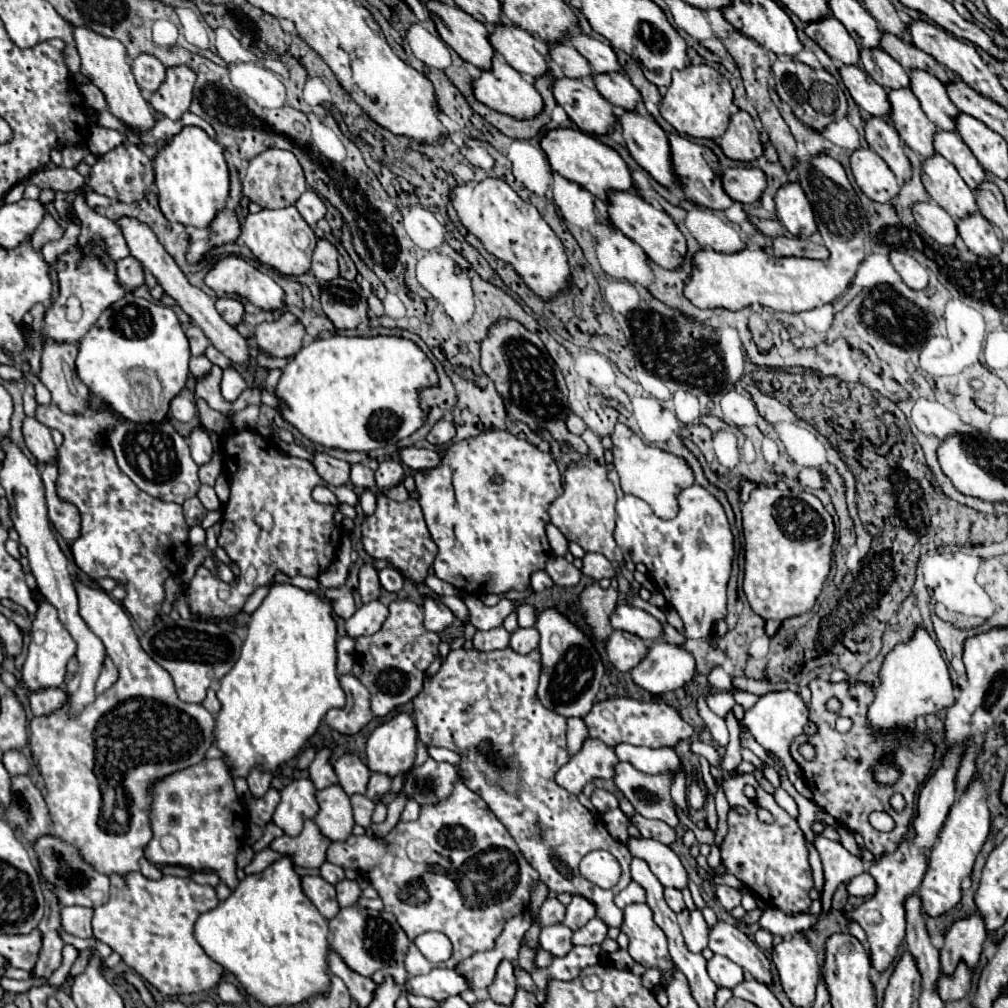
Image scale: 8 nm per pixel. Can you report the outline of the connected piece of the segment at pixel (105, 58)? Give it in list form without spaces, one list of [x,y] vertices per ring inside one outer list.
[[[74,28],[74,40],[76,40],[76,48],[82,60],[82,74],[100,88],[100,92],[106,98],[106,104],[110,108],[110,112],[122,120],[132,132],[142,134],[146,130],[150,130],[154,126],[154,114],[150,110],[150,104],[142,98],[140,88],[136,86],[136,80],[132,76],[130,70],[130,58],[126,54],[126,48],[122,46],[122,42],[114,40],[114,38],[104,38],[88,28]]]

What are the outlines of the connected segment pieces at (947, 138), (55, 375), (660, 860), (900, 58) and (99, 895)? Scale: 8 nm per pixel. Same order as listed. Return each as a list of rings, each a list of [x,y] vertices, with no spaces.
[[[938,130],[934,136],[934,146],[940,156],[954,164],[954,168],[960,172],[960,176],[972,190],[976,190],[986,180],[986,170],[974,158],[972,150],[964,144],[964,140],[958,134]]]
[[[48,340],[42,348],[42,370],[38,378],[50,390],[52,404],[56,404],[66,414],[84,414],[88,410],[88,388],[76,376],[76,366],[74,366],[76,354],[78,354],[76,344]]]
[[[630,838],[628,850],[632,856],[648,862],[650,870],[656,874],[664,888],[684,890],[688,888],[688,872],[684,870],[680,858],[672,852],[670,846],[664,846],[650,838]]]
[[[884,34],[882,36],[882,48],[896,62],[900,62],[900,66],[906,72],[910,72],[910,70],[926,70],[928,74],[934,74],[942,84],[950,82],[950,72],[944,66],[940,66],[932,56],[928,56],[922,50],[918,50],[910,42],[906,42],[902,38],[896,38],[894,34]]]
[[[44,836],[36,842],[34,850],[32,850],[34,860],[40,864],[40,874],[50,880],[56,886],[56,894],[60,898],[62,906],[90,906],[90,908],[98,908],[102,904],[106,904],[108,900],[108,888],[110,888],[110,878],[106,874],[96,872],[82,856],[80,852],[66,844],[64,840],[56,838],[56,836]]]

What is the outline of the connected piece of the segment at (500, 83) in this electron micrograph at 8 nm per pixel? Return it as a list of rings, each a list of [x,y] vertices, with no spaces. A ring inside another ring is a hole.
[[[498,56],[494,58],[492,68],[490,70],[482,70],[482,76],[474,82],[474,94],[488,108],[492,108],[496,112],[502,112],[502,114],[508,114],[508,116],[512,116],[516,120],[530,120],[530,118],[538,116],[544,110],[542,96],[538,94],[534,84],[526,82],[520,72],[516,72],[510,64],[506,64]]]

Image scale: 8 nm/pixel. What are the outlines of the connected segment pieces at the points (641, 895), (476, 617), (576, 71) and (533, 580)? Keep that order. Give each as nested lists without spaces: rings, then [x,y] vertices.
[[[630,882],[622,892],[616,894],[616,906],[618,906],[618,908],[626,908],[628,904],[644,902],[644,900],[646,900],[646,892],[644,892],[642,886],[638,886],[636,882]]]
[[[478,596],[464,598],[468,610],[470,610],[470,624],[476,630],[492,630],[502,626],[504,618],[514,610],[514,602],[502,598],[496,606],[484,606]]]
[[[558,42],[552,46],[550,50],[550,58],[560,66],[562,74],[566,78],[590,78],[592,68],[590,68],[590,62],[572,46],[572,44],[566,44],[566,42]]]
[[[534,572],[532,576],[530,576],[530,588],[534,590],[534,592],[542,592],[542,590],[546,590],[546,588],[550,588],[554,582],[552,582],[552,578],[546,574],[546,572]]]

